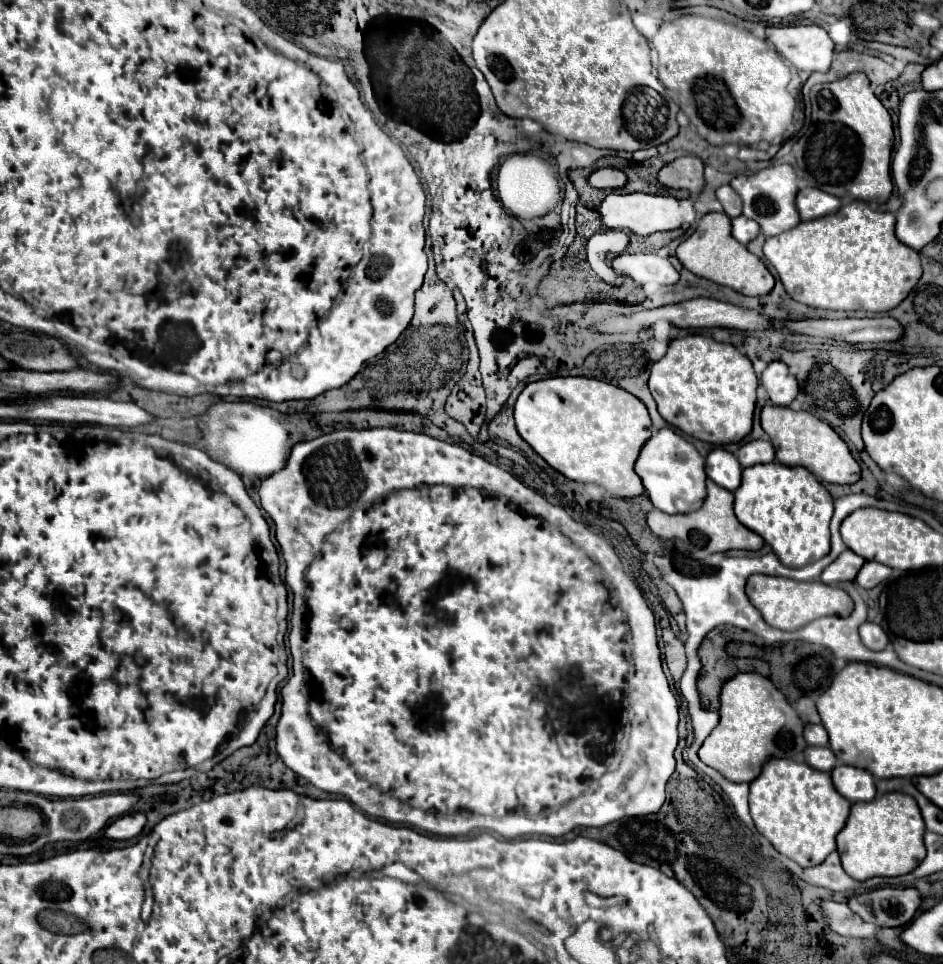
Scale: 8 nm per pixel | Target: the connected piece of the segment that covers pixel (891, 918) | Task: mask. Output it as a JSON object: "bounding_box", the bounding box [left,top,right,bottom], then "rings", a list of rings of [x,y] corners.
{"bounding_box":[848,888,920,926],"rings":[[[876,888],[864,894],[854,894],[848,898],[848,906],[864,922],[876,926],[906,926],[916,908],[920,906],[920,892],[916,888]]]}

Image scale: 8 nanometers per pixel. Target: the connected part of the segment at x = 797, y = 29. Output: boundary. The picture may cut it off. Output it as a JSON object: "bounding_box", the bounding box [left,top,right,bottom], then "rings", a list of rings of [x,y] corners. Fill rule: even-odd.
{"bounding_box":[766,24,834,82],"rings":[[[816,24],[768,26],[766,38],[798,70],[802,82],[812,72],[828,72],[834,44],[824,28]]]}

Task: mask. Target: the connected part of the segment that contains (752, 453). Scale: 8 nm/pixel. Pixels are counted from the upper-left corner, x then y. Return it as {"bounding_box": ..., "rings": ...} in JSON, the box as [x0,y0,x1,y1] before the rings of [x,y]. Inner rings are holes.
{"bounding_box":[736,440,774,468],"rings":[[[752,440],[752,442],[742,444],[736,450],[736,458],[744,468],[754,466],[754,464],[762,464],[762,462],[772,462],[774,460],[774,448],[768,440]]]}

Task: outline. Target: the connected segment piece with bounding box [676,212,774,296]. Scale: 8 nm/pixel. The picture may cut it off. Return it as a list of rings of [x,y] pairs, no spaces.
[[[712,212],[712,214],[702,216],[694,234],[678,246],[676,258],[692,274],[706,278],[706,280],[712,280],[716,284],[728,286],[728,288],[744,294],[744,296],[764,296],[764,294],[768,294],[774,288],[774,276],[770,274],[770,270],[766,268],[766,264],[758,256],[748,252],[748,248],[742,246],[732,236],[730,226],[732,226],[732,220],[726,214]]]

